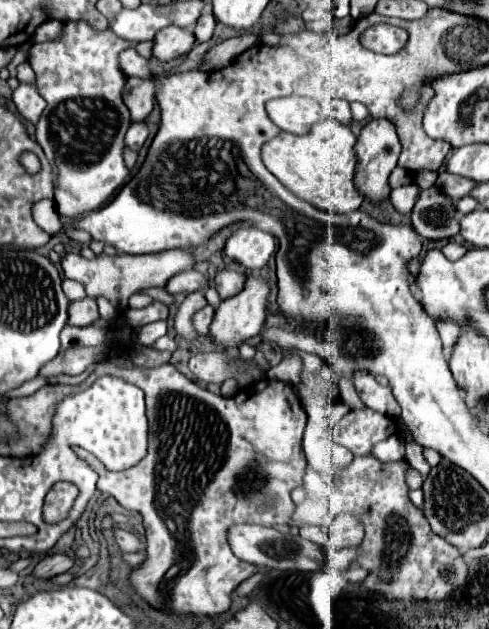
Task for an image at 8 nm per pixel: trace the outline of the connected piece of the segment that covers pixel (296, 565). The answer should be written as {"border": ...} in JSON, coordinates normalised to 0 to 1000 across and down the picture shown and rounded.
{"border":[[[479,833],[474,843],[466,843],[466,862],[474,878],[519,900],[560,903],[560,906],[622,906],[622,909],[650,909],[658,906],[667,893],[667,878],[654,865],[642,865],[634,859],[622,859],[613,852],[577,849],[560,839],[536,839],[524,833]]]}

